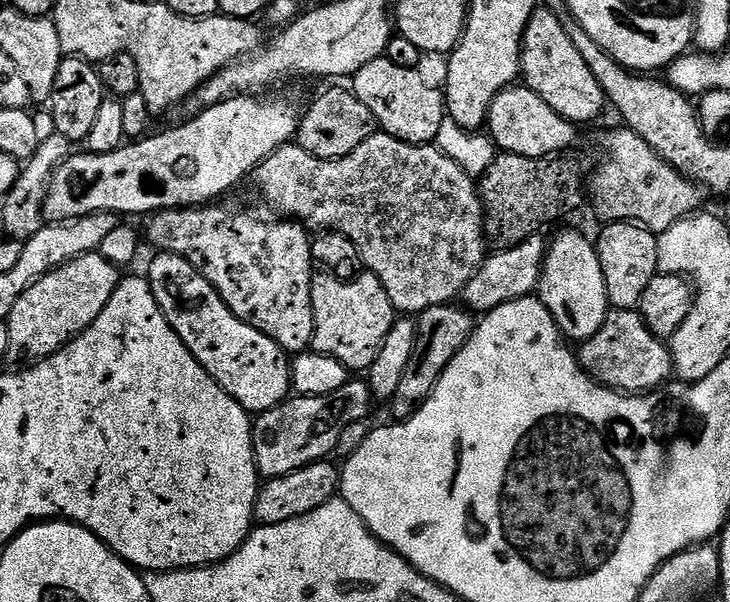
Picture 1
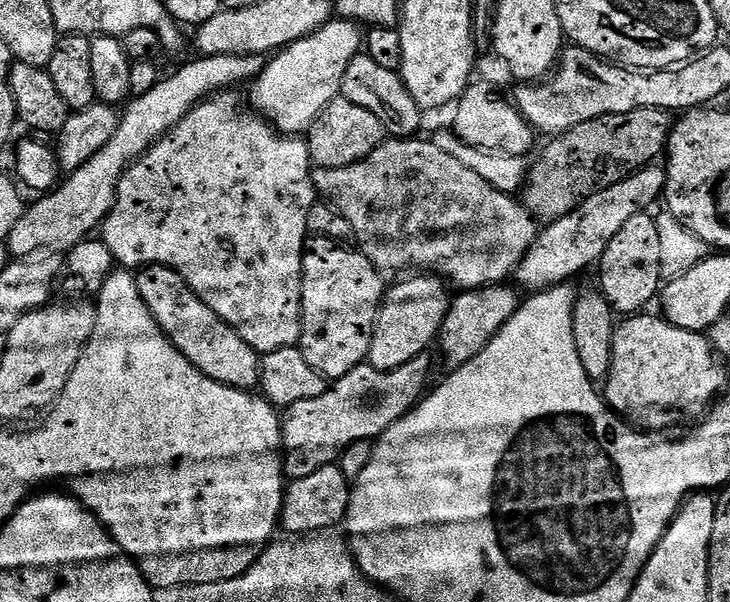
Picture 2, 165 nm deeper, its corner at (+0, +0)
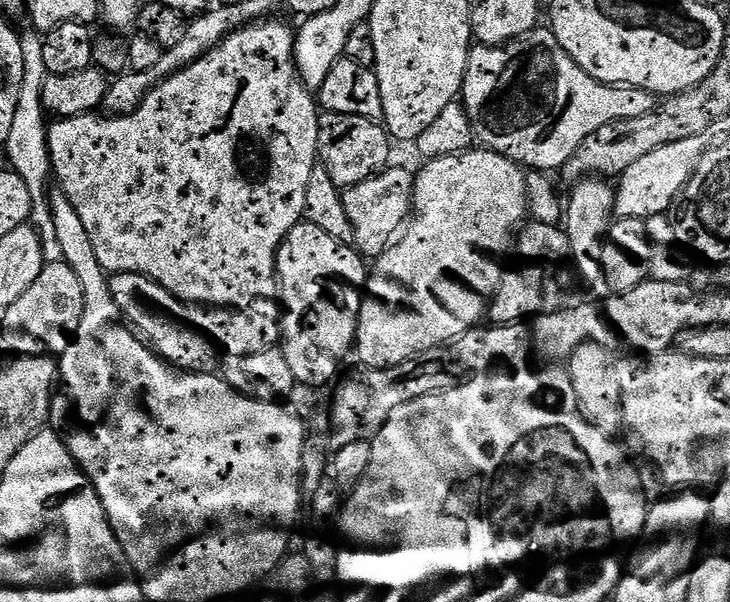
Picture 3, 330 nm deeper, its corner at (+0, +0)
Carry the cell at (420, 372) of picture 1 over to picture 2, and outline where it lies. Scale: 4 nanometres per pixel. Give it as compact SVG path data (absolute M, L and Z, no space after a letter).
M487 284L485 288L469 288L453 295L448 305L448 313L440 327L438 349L445 369L460 368L470 358L474 358L510 322L510 318L520 307L521 297L516 297L515 287Z

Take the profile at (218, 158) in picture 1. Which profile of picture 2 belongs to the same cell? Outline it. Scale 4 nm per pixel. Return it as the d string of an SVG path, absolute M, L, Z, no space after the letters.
M339 18L329 20L317 32L312 32L306 38L281 48L265 63L260 75L250 84L251 109L267 120L276 131L283 132L285 136L300 136L307 133L318 118L318 114L322 114L322 110L326 110L326 106L330 106L330 102L334 102L334 98L340 95L342 78L346 78L346 66L350 66L350 62L354 57L361 55L361 52L361 25Z

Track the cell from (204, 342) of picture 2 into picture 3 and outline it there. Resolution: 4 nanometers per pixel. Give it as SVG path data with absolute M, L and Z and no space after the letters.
M140 272L115 273L109 279L108 285L121 317L147 341L160 359L167 360L181 372L212 374L217 371L217 345L209 340L189 317L188 320L184 317L185 305L181 304L174 294L170 294L170 290Z

